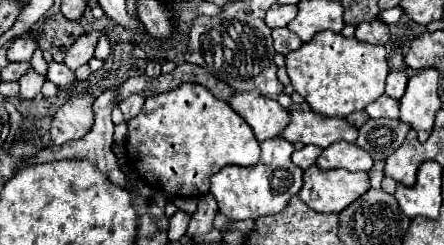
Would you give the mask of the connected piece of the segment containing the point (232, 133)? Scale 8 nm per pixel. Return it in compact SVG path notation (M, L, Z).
M182 83L180 87L146 97L146 103L138 117L128 121L126 151L130 167L156 191L182 197L206 195L210 189L210 177L226 165L254 165L260 159L260 143L256 141L250 125L230 109L226 101L216 99L202 85Z

